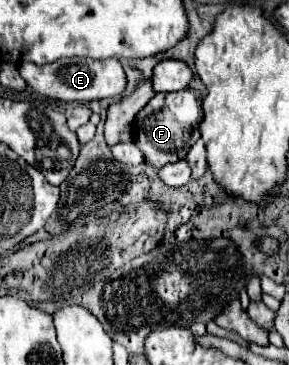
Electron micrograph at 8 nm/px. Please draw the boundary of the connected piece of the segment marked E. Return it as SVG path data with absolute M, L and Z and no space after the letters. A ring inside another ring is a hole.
M59 59L55 63L49 65L35 65L35 63L21 63L19 65L21 77L27 81L27 85L41 95L53 97L53 99L61 99L61 101L93 101L93 99L105 99L105 97L115 97L119 93L123 93L127 79L123 73L123 67L119 63L119 59L101 59L101 61L93 61L93 59Z

